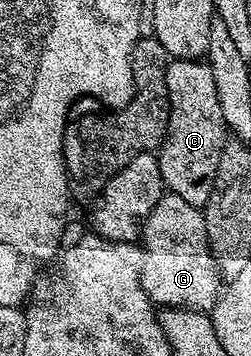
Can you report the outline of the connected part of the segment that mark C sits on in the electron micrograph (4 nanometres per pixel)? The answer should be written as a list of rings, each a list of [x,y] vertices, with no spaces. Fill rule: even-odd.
[[[169,61],[168,67],[176,78],[166,78],[166,88],[172,86],[172,90],[168,93],[168,131],[164,145],[158,151],[162,180],[165,187],[171,193],[182,196],[186,204],[203,208],[210,200],[218,160],[226,141],[226,127],[215,88],[214,72],[211,67],[200,70],[200,61],[196,66],[175,66]],[[184,74],[196,74],[196,78],[184,78]]]

